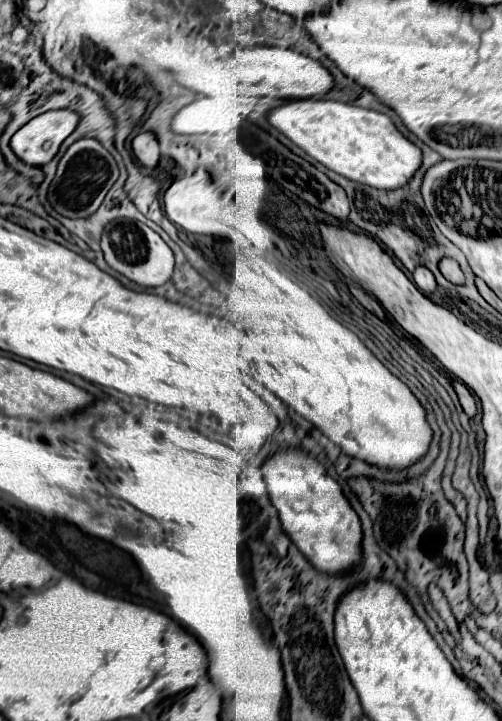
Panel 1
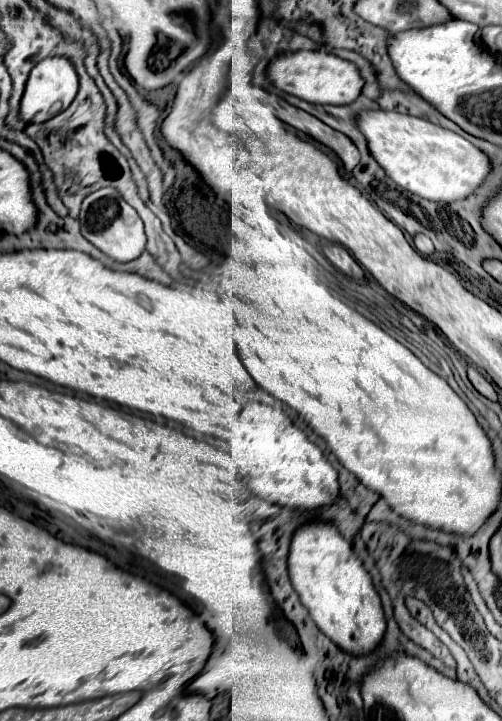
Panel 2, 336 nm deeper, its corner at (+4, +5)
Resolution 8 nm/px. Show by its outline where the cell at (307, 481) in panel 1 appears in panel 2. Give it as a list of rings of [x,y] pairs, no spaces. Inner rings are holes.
[[[314,522],[314,524],[304,524],[296,530],[290,546],[290,556],[288,556],[288,572],[290,572],[292,586],[300,596],[300,602],[310,612],[310,618],[344,652],[354,656],[364,656],[370,654],[382,642],[386,632],[386,618],[384,618],[380,596],[372,586],[370,574],[362,568],[362,562],[354,554],[352,544],[340,536],[334,524]]]

